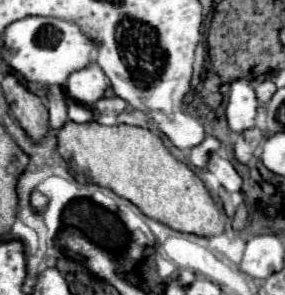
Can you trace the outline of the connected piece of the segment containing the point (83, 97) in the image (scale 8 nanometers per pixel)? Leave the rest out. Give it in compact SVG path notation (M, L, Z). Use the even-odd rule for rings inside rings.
M92 63L86 69L80 69L78 73L72 73L66 85L68 95L82 105L94 107L98 99L102 99L102 95L106 93L108 83L106 83L106 75L104 71Z

